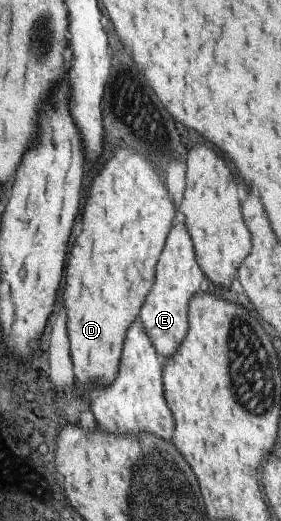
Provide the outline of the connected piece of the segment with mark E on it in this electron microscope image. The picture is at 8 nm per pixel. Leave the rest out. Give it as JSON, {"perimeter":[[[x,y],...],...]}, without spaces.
{"perimeter":[[[181,223],[172,226],[165,239],[163,250],[155,263],[153,286],[147,292],[141,308],[139,308],[139,324],[147,334],[153,350],[157,352],[159,366],[165,366],[165,360],[177,350],[187,332],[187,306],[189,300],[199,292],[199,282],[203,273],[197,264],[192,240]]]}

